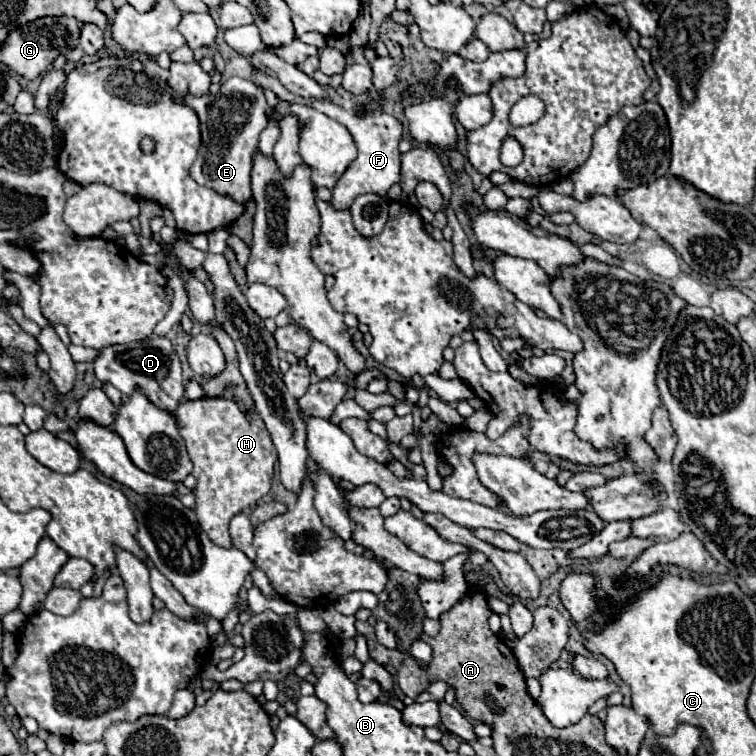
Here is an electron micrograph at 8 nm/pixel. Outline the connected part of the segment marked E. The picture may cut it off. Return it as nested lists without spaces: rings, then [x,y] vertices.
[[[226,80],[220,88],[220,94],[212,96],[204,94],[200,98],[196,96],[186,96],[184,100],[198,116],[200,120],[200,134],[202,134],[202,146],[198,150],[198,158],[190,170],[190,176],[204,188],[214,190],[220,196],[228,196],[238,204],[248,204],[250,202],[250,168],[252,168],[252,156],[254,150],[258,146],[258,136],[262,132],[262,128],[268,124],[268,102],[262,94],[262,90],[248,80]]]

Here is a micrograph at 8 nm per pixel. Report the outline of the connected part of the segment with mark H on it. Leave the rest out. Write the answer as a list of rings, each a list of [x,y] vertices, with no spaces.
[[[224,398],[186,400],[178,406],[176,422],[180,428],[180,436],[186,442],[190,460],[194,462],[192,476],[196,476],[196,480],[198,480],[198,484],[194,488],[198,524],[214,544],[230,548],[232,542],[230,542],[230,534],[228,534],[228,524],[230,524],[232,516],[236,516],[242,510],[248,510],[250,506],[256,506],[256,500],[266,496],[270,490],[274,464],[278,460],[270,432],[266,430],[266,426],[262,424],[262,418],[256,412],[244,414],[236,402],[224,400]]]

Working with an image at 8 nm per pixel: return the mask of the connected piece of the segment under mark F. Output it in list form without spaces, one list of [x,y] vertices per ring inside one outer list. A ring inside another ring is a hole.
[[[254,70],[252,72],[252,80],[256,84],[264,86],[264,88],[270,88],[276,96],[286,96],[286,100],[294,100],[298,104],[310,104],[312,108],[318,108],[326,116],[330,116],[330,118],[338,120],[340,124],[344,124],[350,130],[350,134],[354,136],[356,146],[358,146],[358,156],[346,168],[346,172],[340,176],[340,180],[334,184],[332,198],[330,198],[332,208],[346,210],[346,208],[350,208],[350,204],[354,202],[356,196],[368,194],[368,192],[374,192],[374,194],[384,196],[392,184],[400,182],[400,150],[398,150],[398,142],[402,138],[402,124],[392,114],[386,114],[386,112],[370,112],[370,114],[358,116],[358,114],[348,112],[348,110],[344,110],[344,108],[340,108],[340,106],[336,106],[332,102],[298,100],[298,96],[290,96],[290,92],[286,92],[286,88],[282,88],[282,84],[278,84],[278,80],[274,80],[272,76],[268,76],[268,74],[260,72],[260,70]]]

